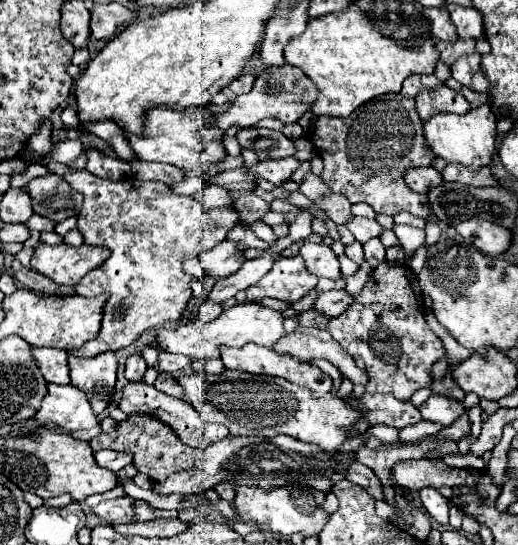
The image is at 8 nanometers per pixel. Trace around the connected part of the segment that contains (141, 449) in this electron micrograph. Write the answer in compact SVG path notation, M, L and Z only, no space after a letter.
M131 414L127 420L117 424L117 432L123 434L123 450L133 456L133 466L137 472L149 476L153 482L165 482L171 474L177 474L181 470L189 470L195 466L195 462L201 460L201 450L187 446L181 442L181 438L173 432L171 426L161 422L159 418L151 414Z

